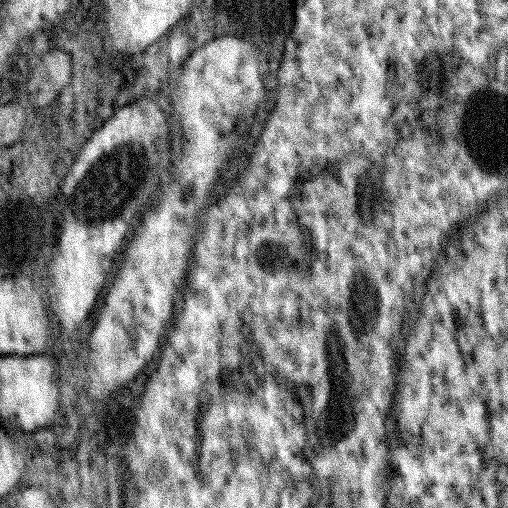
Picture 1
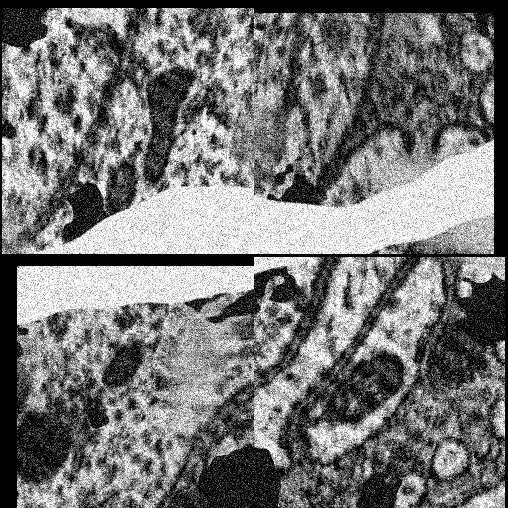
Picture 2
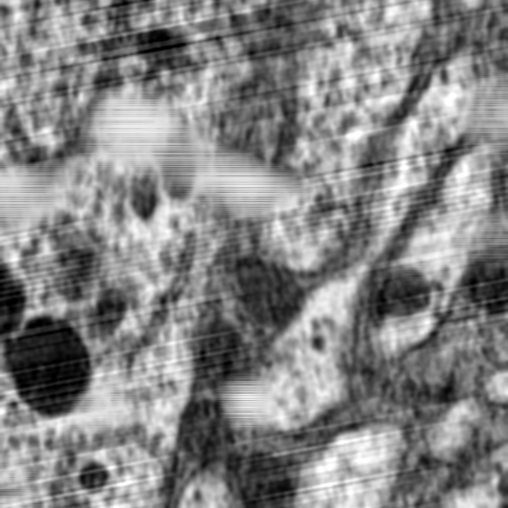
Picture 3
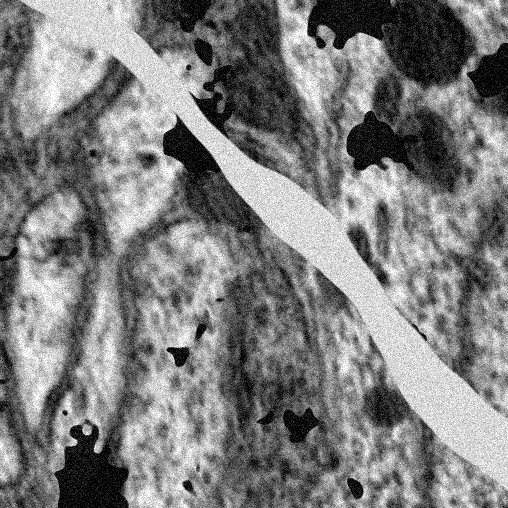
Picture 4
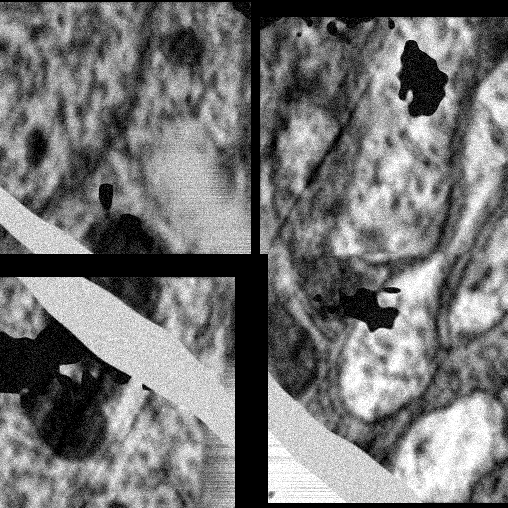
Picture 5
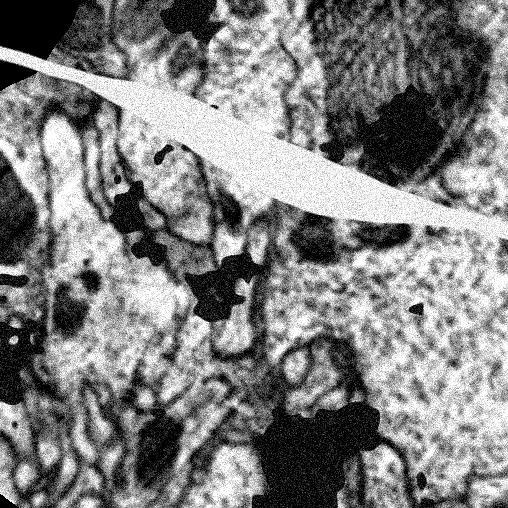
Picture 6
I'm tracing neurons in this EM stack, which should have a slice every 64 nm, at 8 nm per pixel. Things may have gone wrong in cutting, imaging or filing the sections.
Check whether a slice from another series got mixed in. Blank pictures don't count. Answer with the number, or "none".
6

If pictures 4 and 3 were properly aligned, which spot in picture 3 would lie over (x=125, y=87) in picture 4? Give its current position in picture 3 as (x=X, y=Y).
(x=320, y=421)

